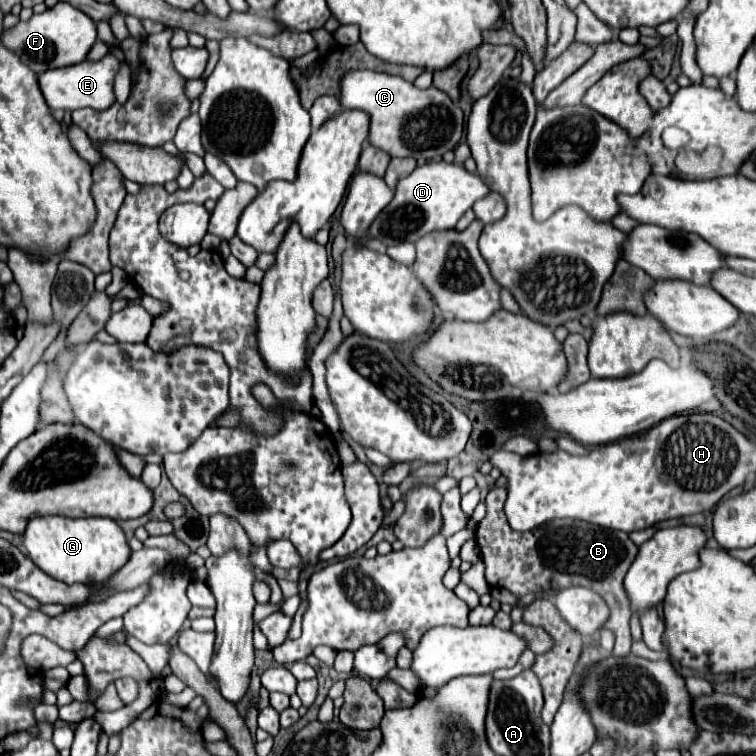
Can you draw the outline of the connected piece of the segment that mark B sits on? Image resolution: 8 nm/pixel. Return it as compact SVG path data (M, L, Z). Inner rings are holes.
M492 487L486 495L486 517L476 527L476 543L480 547L480 557L486 565L486 581L492 587L504 587L516 595L528 595L536 591L544 591L550 587L564 589L570 585L582 585L598 595L610 607L610 619L604 625L616 633L614 655L622 657L630 653L632 635L630 635L630 607L624 591L624 575L636 559L638 547L628 539L624 531L612 531L604 527L596 527L592 523L584 523L578 519L554 519L552 523L544 523L544 527L518 533L506 521L504 499L508 495L506 487Z

